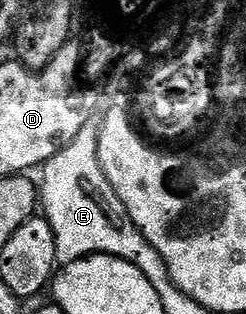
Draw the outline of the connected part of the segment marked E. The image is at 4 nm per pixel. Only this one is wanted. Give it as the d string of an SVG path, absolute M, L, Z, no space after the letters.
M89 122L70 146L42 165L44 177L38 180L38 196L42 201L42 215L54 230L57 261L66 265L83 256L113 256L138 266L154 282L165 281L168 271L164 260L136 229L122 198L118 198L98 162L99 137L97 125Z

